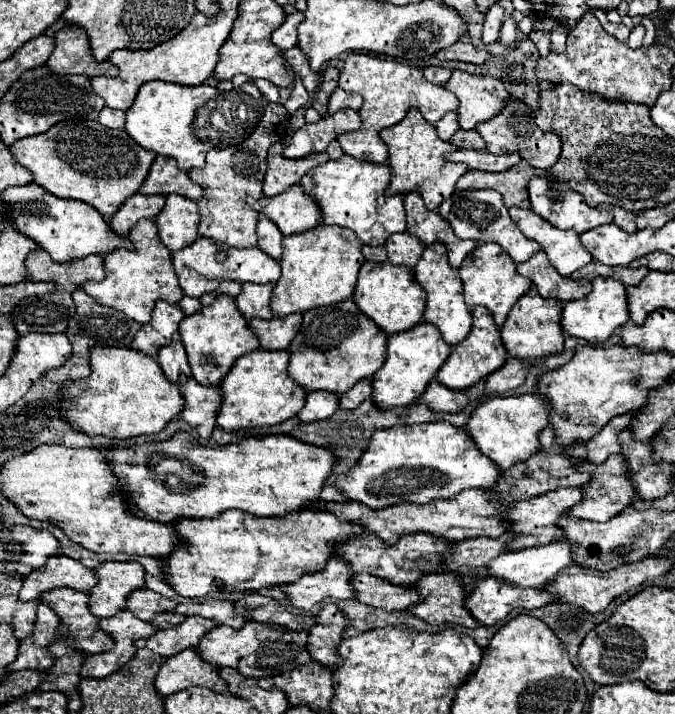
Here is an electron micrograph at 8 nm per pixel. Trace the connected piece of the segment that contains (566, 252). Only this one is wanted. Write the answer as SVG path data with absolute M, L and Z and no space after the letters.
M512 207L510 217L528 239L534 239L542 245L542 251L548 255L550 263L560 275L570 277L574 271L592 261L592 255L582 247L580 235L574 229L562 231L534 211L520 207Z

